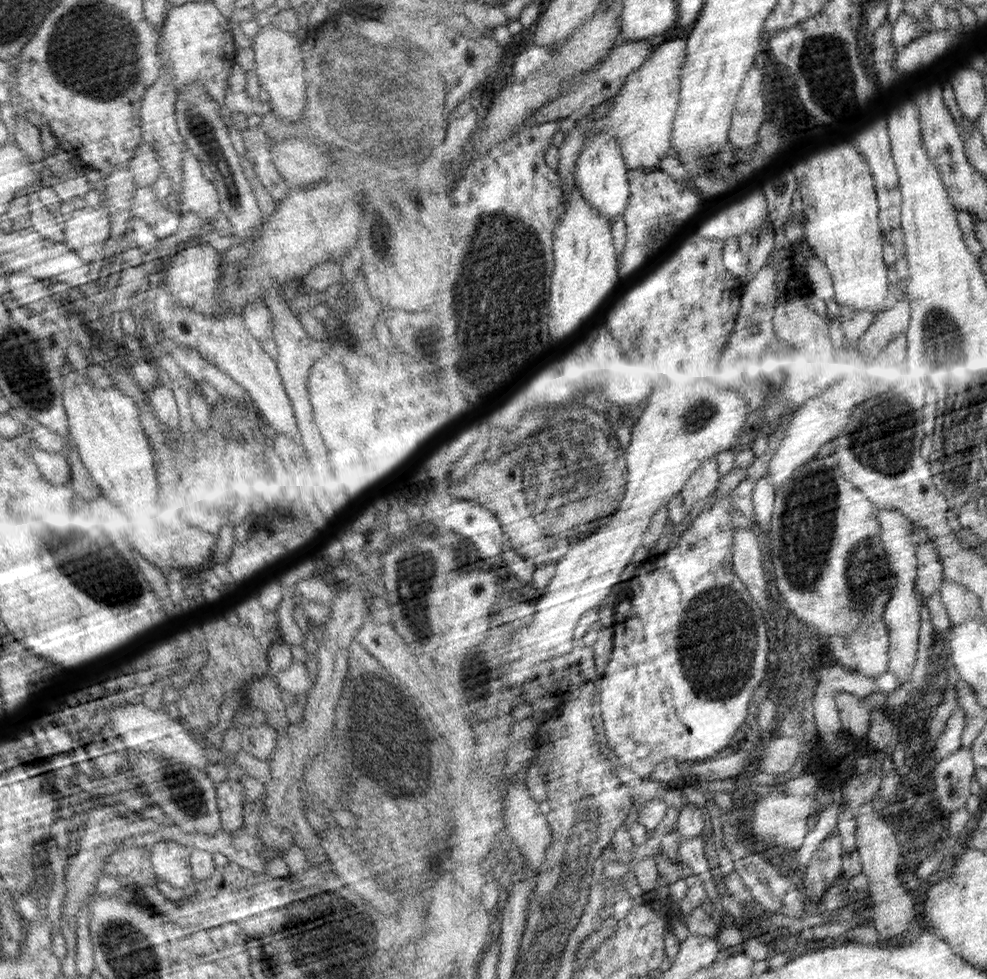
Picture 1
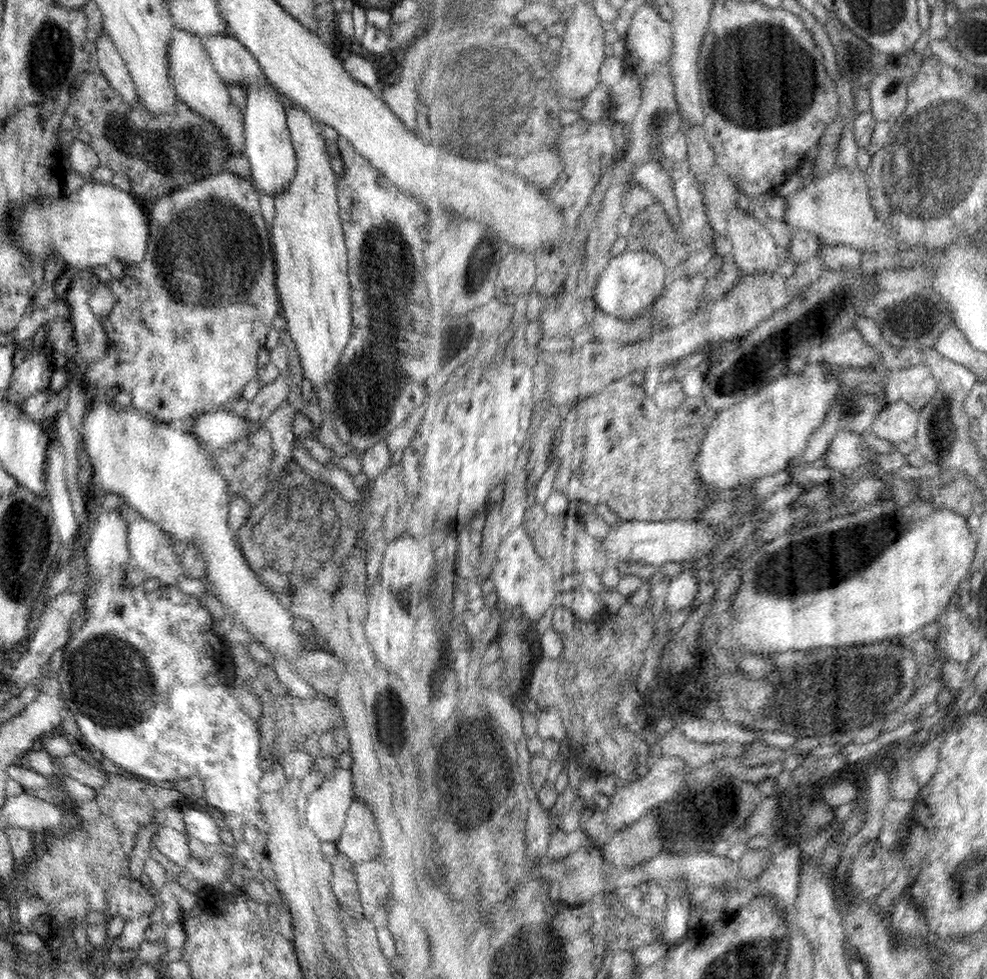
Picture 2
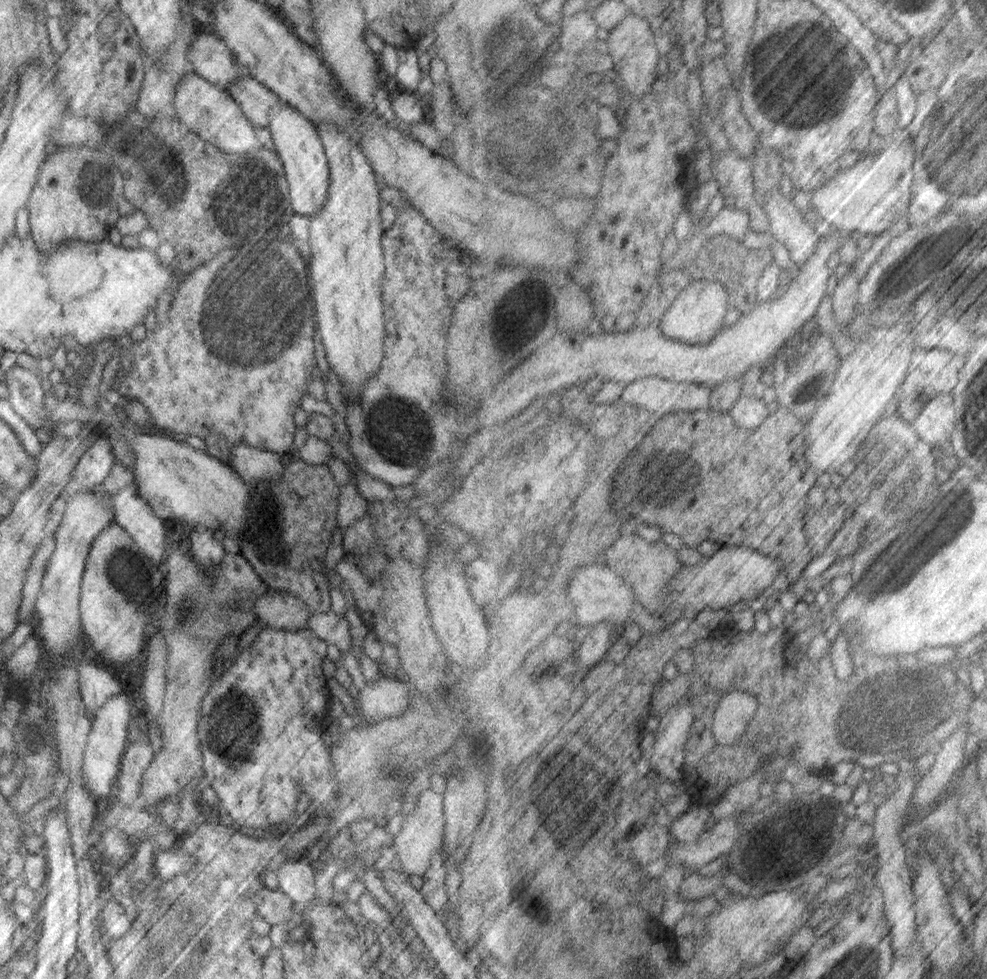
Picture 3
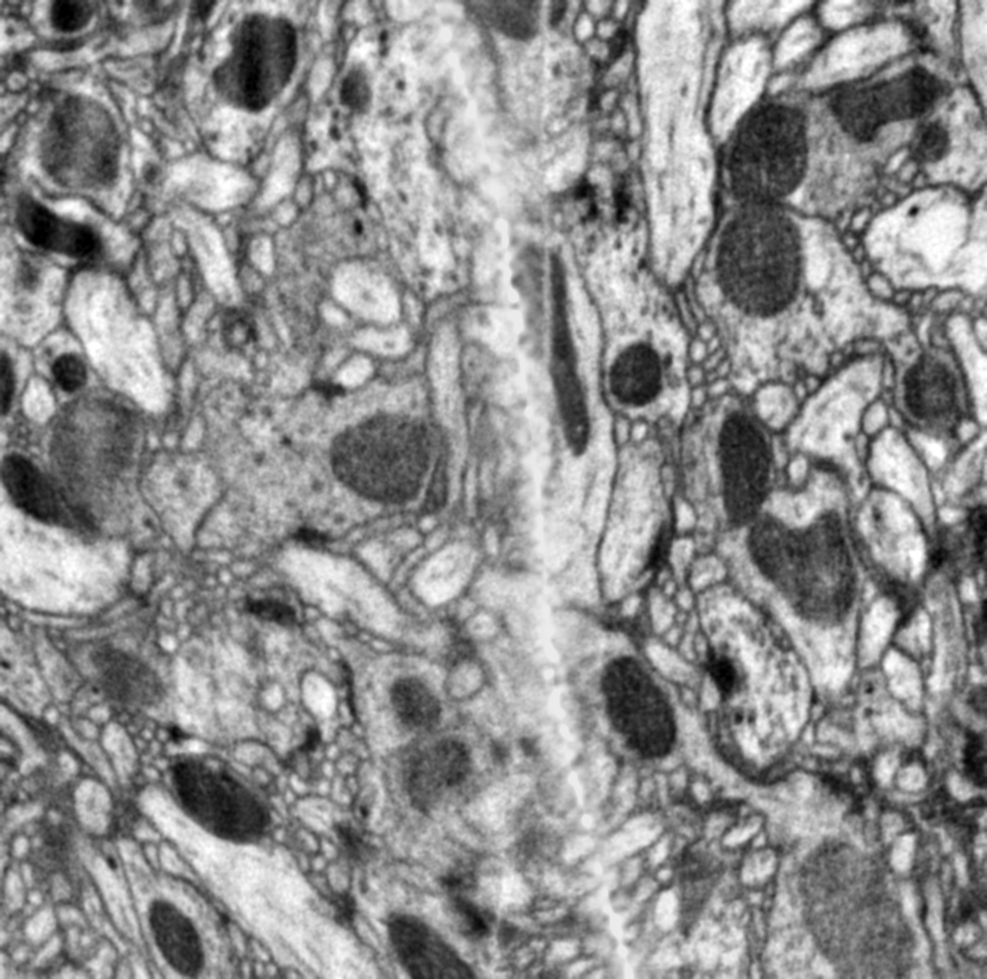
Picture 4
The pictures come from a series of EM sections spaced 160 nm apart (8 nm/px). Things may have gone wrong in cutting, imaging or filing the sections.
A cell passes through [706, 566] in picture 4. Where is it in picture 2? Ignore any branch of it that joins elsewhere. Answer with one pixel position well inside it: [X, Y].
[148, 549]

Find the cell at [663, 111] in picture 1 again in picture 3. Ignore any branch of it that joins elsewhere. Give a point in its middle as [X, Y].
[208, 111]

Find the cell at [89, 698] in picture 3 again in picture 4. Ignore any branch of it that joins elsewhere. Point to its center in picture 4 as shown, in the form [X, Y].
[916, 638]

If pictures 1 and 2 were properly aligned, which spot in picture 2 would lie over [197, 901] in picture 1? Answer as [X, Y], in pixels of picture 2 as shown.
[659, 930]

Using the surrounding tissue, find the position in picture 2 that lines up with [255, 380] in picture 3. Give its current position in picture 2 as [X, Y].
[210, 332]

